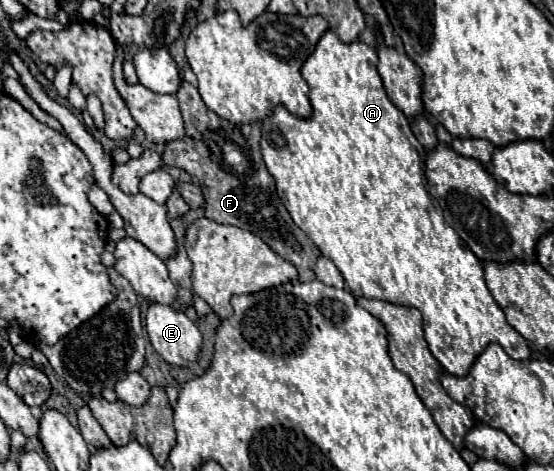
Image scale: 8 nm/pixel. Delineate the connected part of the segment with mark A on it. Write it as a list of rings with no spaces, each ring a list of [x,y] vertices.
[[[329,28],[317,42],[313,54],[305,60],[305,64],[301,66],[301,74],[305,78],[305,82],[309,84],[311,92],[309,92],[309,100],[311,100],[311,116],[309,118],[299,118],[295,114],[291,114],[285,106],[275,106],[273,114],[267,116],[261,122],[261,154],[263,160],[267,164],[267,170],[271,172],[271,176],[275,178],[277,184],[277,194],[281,198],[281,202],[285,204],[285,208],[289,210],[293,222],[317,244],[317,248],[321,250],[321,254],[329,256],[333,260],[333,264],[341,270],[347,288],[355,294],[355,296],[365,296],[365,298],[379,298],[379,300],[387,300],[393,304],[403,304],[403,306],[413,306],[423,314],[423,332],[425,332],[425,340],[429,344],[431,354],[437,358],[437,362],[443,366],[445,372],[453,374],[453,376],[465,376],[467,370],[471,368],[471,364],[475,362],[475,358],[485,350],[487,344],[497,342],[503,346],[503,350],[515,358],[515,360],[527,360],[529,358],[529,348],[527,348],[527,340],[513,328],[507,324],[503,310],[499,308],[499,304],[493,300],[491,292],[485,286],[483,280],[483,266],[479,262],[479,258],[467,248],[463,246],[463,240],[459,238],[459,234],[445,222],[441,208],[437,206],[437,200],[431,198],[429,190],[427,190],[427,180],[423,180],[423,158],[419,152],[419,142],[411,132],[409,120],[405,118],[405,114],[389,100],[381,76],[377,74],[377,50],[373,46],[367,46],[363,42],[351,42],[345,44],[339,40],[339,36]]]

